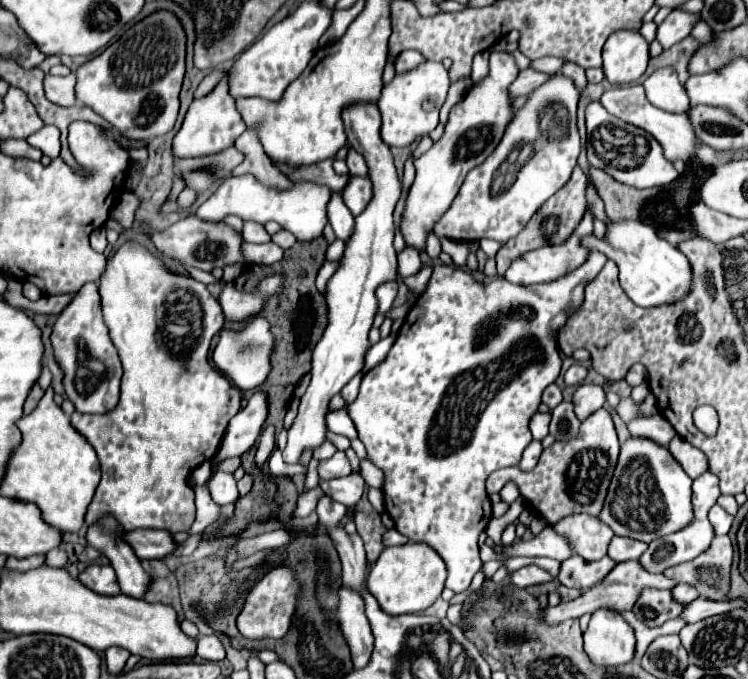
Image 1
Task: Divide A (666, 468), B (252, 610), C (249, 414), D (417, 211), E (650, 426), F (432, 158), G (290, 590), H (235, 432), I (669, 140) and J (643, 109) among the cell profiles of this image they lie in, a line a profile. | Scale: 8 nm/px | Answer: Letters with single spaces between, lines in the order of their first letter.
A
B G
C H
D F
E
I J

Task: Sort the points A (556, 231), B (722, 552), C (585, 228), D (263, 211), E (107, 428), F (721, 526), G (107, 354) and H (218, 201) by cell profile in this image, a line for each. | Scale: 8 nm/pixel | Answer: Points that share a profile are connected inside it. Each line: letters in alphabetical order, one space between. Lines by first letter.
A
B
C
D H
E
F
G

